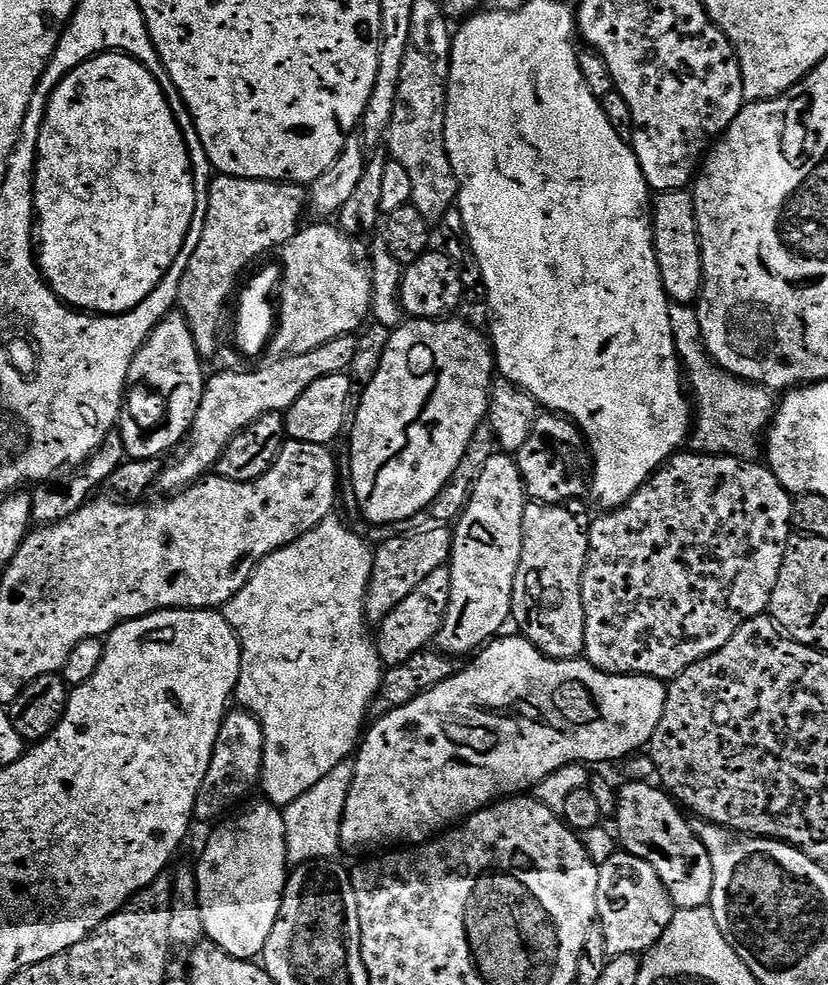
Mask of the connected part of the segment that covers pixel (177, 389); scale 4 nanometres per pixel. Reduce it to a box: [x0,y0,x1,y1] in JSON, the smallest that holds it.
[118,310,206,460]

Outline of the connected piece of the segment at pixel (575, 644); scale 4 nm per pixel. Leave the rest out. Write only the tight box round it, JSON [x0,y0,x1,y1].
[510,499,589,661]

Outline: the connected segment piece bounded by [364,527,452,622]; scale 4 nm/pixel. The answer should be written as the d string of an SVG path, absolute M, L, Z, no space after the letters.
M428 528L425 532L412 532L409 536L392 536L380 549L375 549L372 557L372 573L368 576L368 588L364 597L364 614L369 621L379 622L389 612L398 607L407 596L412 595L421 587L420 584L427 576L432 576L436 568L443 569L447 565L452 552L452 535L449 529Z

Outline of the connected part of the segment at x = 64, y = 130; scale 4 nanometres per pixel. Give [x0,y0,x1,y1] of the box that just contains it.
[34,52,196,314]

